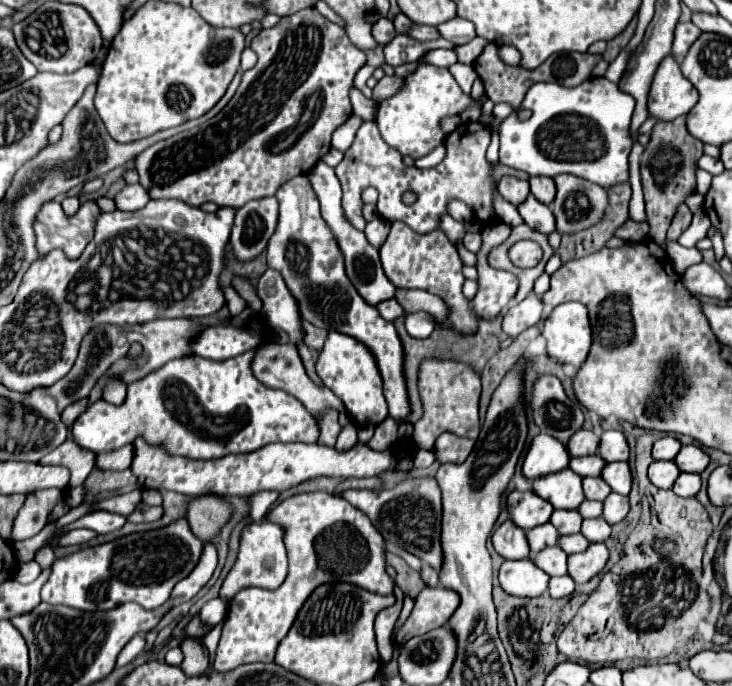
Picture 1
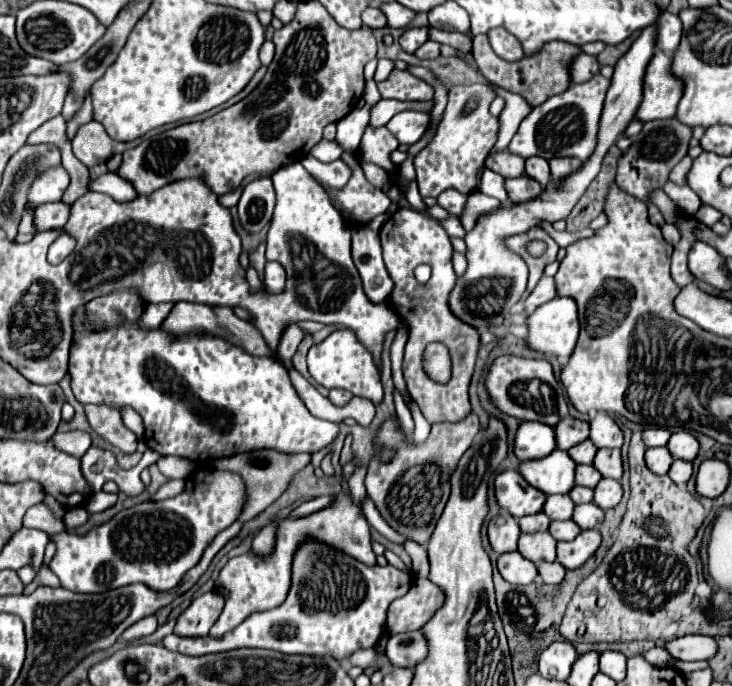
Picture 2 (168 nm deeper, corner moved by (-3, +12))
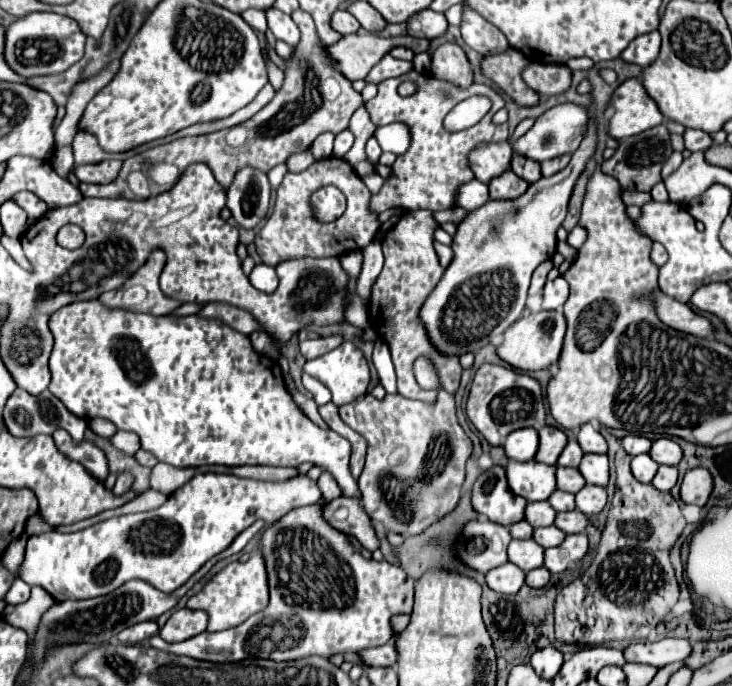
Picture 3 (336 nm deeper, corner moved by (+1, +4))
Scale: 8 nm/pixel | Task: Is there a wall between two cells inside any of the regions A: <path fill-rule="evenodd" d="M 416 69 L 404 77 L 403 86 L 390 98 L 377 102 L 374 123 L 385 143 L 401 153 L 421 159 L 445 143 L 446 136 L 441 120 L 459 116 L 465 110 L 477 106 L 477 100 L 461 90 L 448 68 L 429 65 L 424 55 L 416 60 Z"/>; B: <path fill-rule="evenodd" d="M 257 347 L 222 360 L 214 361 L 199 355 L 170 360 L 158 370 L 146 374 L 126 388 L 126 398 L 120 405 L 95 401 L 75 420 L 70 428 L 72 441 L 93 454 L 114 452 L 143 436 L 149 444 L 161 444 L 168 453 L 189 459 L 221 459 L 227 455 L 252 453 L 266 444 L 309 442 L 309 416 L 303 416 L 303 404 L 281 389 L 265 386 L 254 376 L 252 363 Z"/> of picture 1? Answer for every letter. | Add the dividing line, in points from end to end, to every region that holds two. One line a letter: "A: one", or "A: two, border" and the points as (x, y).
A: one
B: one

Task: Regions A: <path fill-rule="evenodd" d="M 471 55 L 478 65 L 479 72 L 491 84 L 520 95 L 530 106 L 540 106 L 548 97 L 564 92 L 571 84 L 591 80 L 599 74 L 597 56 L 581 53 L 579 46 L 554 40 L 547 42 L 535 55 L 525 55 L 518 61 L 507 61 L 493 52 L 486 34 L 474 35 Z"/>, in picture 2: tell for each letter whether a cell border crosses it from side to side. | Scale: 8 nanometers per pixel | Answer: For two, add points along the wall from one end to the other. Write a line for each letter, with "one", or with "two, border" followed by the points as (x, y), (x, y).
A: two, border (581, 53), (578, 53), (568, 63), (567, 71), (571, 83)

